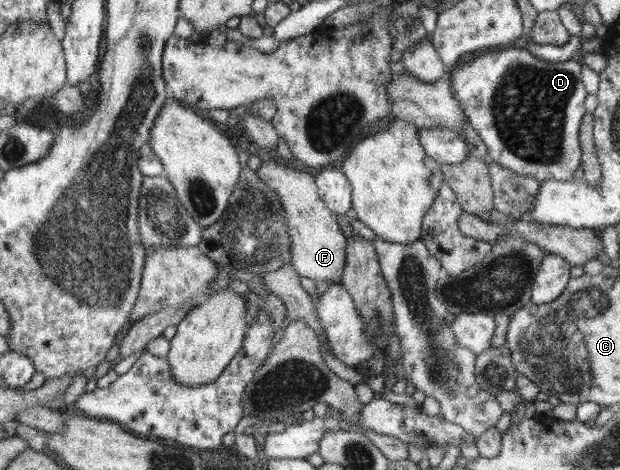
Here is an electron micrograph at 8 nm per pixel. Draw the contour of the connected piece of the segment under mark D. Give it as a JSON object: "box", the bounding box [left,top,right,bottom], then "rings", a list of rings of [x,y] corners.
{"box":[447,47,585,181],"rings":[[[508,47],[505,50],[485,52],[455,69],[447,70],[455,98],[463,104],[469,125],[476,129],[495,163],[518,177],[528,176],[536,181],[572,181],[582,165],[583,151],[579,129],[585,115],[585,97],[581,60],[576,57],[561,62],[551,62],[529,53],[525,48]]]}

